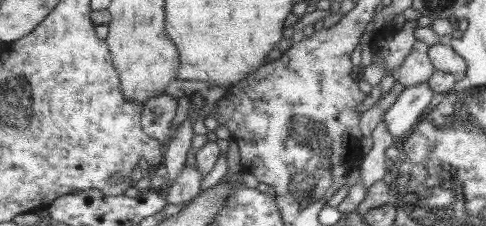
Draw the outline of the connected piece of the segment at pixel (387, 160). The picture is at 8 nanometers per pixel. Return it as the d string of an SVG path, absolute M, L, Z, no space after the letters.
M383 119L375 126L370 136L373 139L373 147L367 155L362 156L359 167L360 184L365 188L365 194L373 182L382 180L393 165L393 158L397 158L398 154L392 145L393 138L387 133Z

